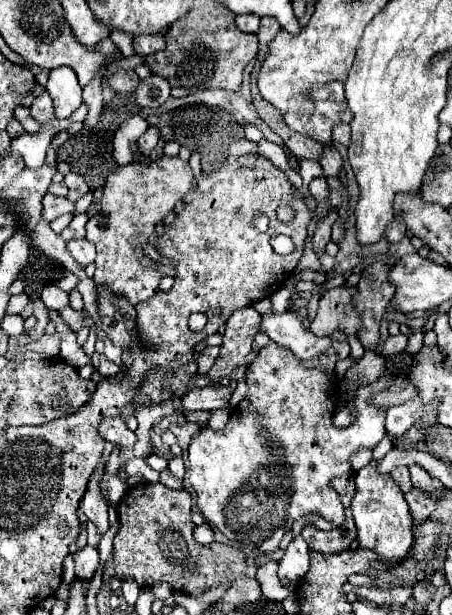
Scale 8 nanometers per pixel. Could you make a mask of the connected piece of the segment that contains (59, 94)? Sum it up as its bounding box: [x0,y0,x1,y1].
[45,67,83,119]

